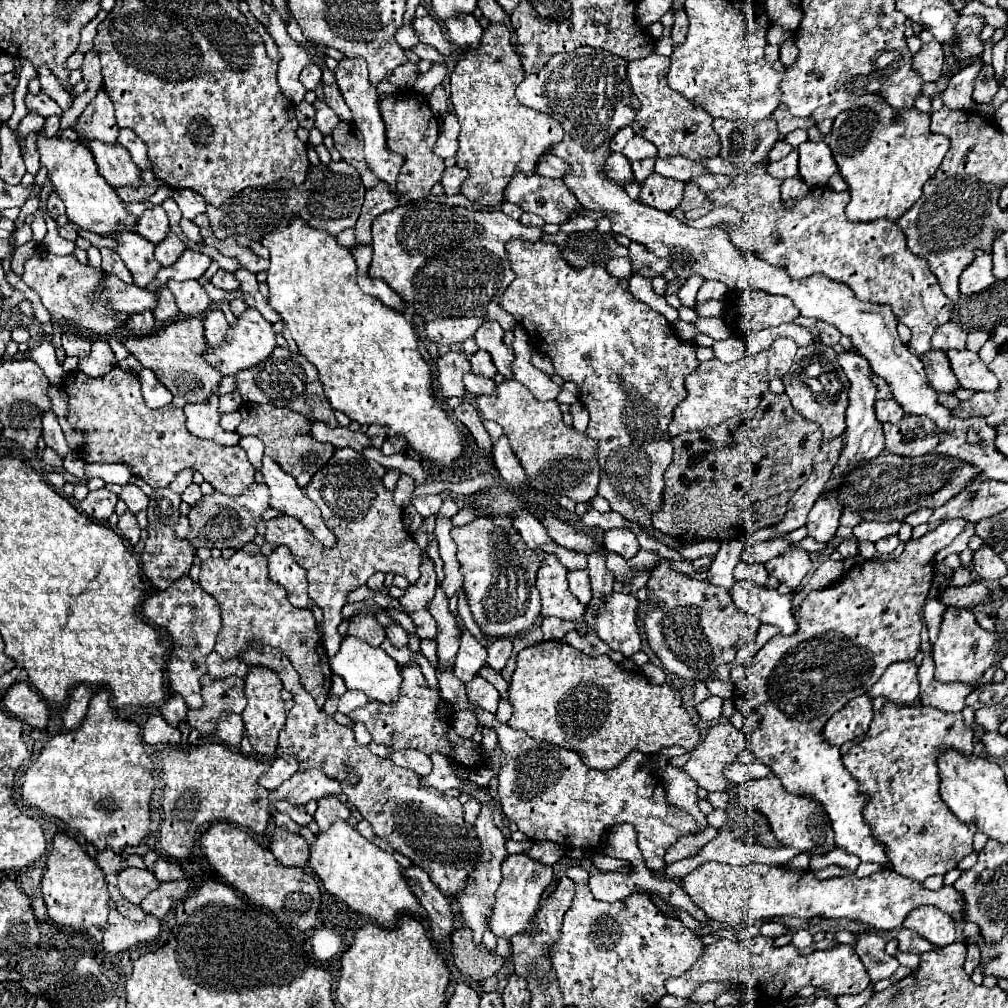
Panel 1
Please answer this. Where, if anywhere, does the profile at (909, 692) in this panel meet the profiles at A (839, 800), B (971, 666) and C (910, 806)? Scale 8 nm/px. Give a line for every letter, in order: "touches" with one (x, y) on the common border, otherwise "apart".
A: touches (885, 670)
B: apart
C: touches (902, 704)

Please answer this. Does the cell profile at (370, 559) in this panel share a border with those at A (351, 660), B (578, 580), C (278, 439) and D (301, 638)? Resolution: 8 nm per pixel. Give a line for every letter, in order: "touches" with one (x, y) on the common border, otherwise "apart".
A: touches (337, 650)
B: apart
C: touches (320, 469)
D: touches (324, 648)

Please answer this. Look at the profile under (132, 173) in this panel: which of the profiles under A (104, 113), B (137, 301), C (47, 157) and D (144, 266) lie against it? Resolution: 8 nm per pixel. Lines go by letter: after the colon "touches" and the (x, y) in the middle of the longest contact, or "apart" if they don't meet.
A: touches (102, 142)
B: apart
C: touches (98, 169)
D: apart

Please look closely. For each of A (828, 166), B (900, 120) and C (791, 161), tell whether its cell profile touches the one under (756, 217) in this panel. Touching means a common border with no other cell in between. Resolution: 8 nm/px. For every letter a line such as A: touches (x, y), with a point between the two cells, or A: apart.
A: touches (818, 187)
B: touches (863, 222)
C: touches (769, 174)

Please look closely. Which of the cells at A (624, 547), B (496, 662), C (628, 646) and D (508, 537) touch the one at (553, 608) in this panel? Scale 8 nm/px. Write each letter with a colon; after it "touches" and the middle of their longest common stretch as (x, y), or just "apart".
A: apart
B: apart
C: touches (585, 620)
D: touches (537, 588)

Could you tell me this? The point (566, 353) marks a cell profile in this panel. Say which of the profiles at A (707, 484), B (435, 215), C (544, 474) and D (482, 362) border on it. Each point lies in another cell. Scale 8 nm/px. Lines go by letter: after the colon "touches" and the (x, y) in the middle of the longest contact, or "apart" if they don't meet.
A: touches (664, 487)
B: touches (513, 273)
C: touches (595, 459)
D: apart

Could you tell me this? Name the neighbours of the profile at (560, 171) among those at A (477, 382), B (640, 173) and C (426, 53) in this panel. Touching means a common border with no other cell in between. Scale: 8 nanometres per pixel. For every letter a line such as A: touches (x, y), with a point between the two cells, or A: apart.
A: apart
B: apart
C: apart

